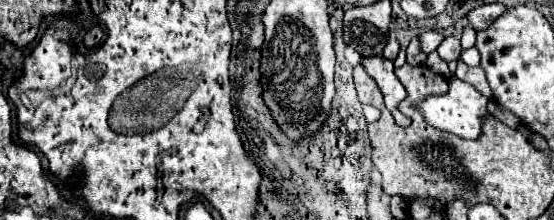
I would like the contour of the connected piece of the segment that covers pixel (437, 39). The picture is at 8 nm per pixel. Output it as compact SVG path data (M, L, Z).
M425 31L425 33L419 35L419 39L421 39L421 45L423 45L423 51L431 53L439 47L439 43L443 41L443 35L437 33L437 31Z

